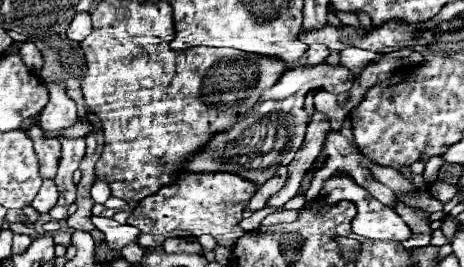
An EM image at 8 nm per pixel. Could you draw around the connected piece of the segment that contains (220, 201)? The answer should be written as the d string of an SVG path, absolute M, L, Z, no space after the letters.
M182 173L172 187L162 187L156 195L142 199L128 223L142 231L138 243L146 249L158 247L168 237L200 237L204 233L212 235L218 245L232 249L232 245L244 235L238 227L242 221L242 211L256 193L258 185L236 175L236 173Z

